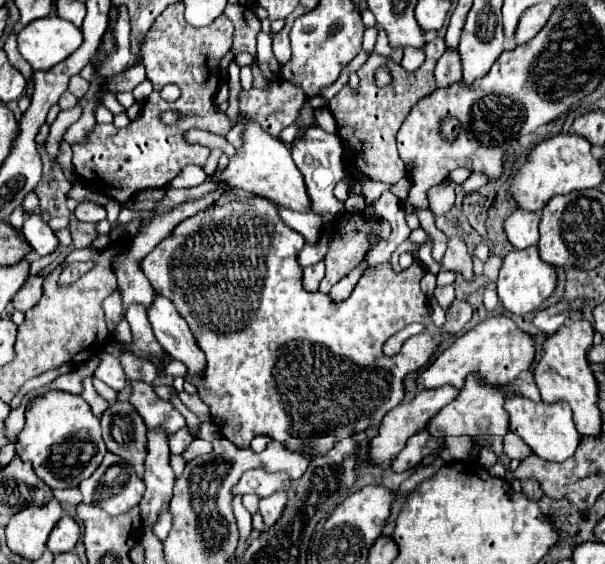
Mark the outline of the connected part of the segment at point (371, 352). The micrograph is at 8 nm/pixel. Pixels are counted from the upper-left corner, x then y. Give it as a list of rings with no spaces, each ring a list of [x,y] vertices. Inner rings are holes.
[[[227,195],[227,197],[219,199],[219,201],[215,201],[209,209],[199,211],[197,215],[181,221],[181,223],[173,229],[173,237],[175,237],[177,247],[165,247],[165,241],[167,241],[167,239],[163,239],[147,257],[143,257],[141,267],[143,267],[145,275],[149,277],[153,289],[159,291],[163,297],[167,297],[167,299],[171,299],[171,301],[175,303],[179,315],[187,321],[187,325],[189,325],[189,329],[191,329],[191,333],[193,333],[199,349],[205,353],[207,365],[205,365],[201,377],[199,377],[199,381],[197,381],[197,385],[199,385],[199,389],[197,389],[197,391],[199,391],[199,397],[203,399],[203,403],[209,405],[209,411],[211,411],[213,417],[223,417],[223,419],[225,419],[221,433],[223,433],[223,437],[227,437],[227,439],[229,439],[231,443],[235,443],[237,447],[249,447],[249,443],[251,443],[253,437],[257,437],[257,435],[269,435],[269,437],[281,441],[285,447],[289,447],[289,449],[293,449],[293,451],[301,451],[303,455],[315,457],[315,455],[319,455],[319,453],[327,453],[337,439],[345,439],[345,437],[351,437],[351,435],[355,435],[355,433],[359,433],[359,431],[365,431],[367,427],[377,427],[377,425],[381,425],[385,413],[391,411],[393,407],[397,407],[397,405],[401,403],[403,395],[405,395],[405,389],[403,389],[403,379],[405,379],[405,375],[417,371],[419,367],[423,367],[423,365],[429,361],[429,357],[435,353],[435,349],[437,349],[437,345],[441,343],[441,339],[445,339],[447,335],[457,335],[457,333],[471,321],[471,317],[473,317],[471,305],[469,305],[467,301],[463,301],[463,299],[455,299],[457,303],[453,303],[453,305],[447,309],[447,321],[445,321],[445,325],[443,325],[441,329],[437,329],[437,327],[431,323],[431,317],[429,317],[429,313],[427,313],[427,297],[423,295],[423,291],[421,291],[421,287],[419,287],[419,281],[421,281],[421,277],[425,275],[425,271],[423,271],[423,267],[421,267],[419,263],[413,263],[407,271],[401,271],[401,273],[393,273],[393,269],[391,269],[389,263],[379,265],[379,267],[373,267],[371,271],[367,271],[367,273],[359,279],[359,283],[357,283],[357,287],[353,289],[351,297],[349,297],[347,301],[343,301],[343,303],[333,303],[327,294],[319,291],[314,293],[305,291],[303,285],[301,285],[301,273],[303,273],[303,269],[301,269],[301,265],[297,263],[297,253],[303,249],[305,239],[303,239],[301,234],[293,231],[293,229],[289,229],[289,227],[281,221],[277,209],[275,209],[275,207],[271,205],[271,201],[265,199],[265,197],[245,199],[245,197]],[[415,321],[417,321],[417,323],[423,323],[423,325],[427,327],[427,331],[421,333],[421,335],[417,335],[417,337],[411,337],[407,343],[403,343],[401,351],[399,351],[395,357],[387,357],[387,355],[383,353],[383,343],[385,343],[391,335],[395,335],[397,331],[401,331],[405,325],[415,323]]]

